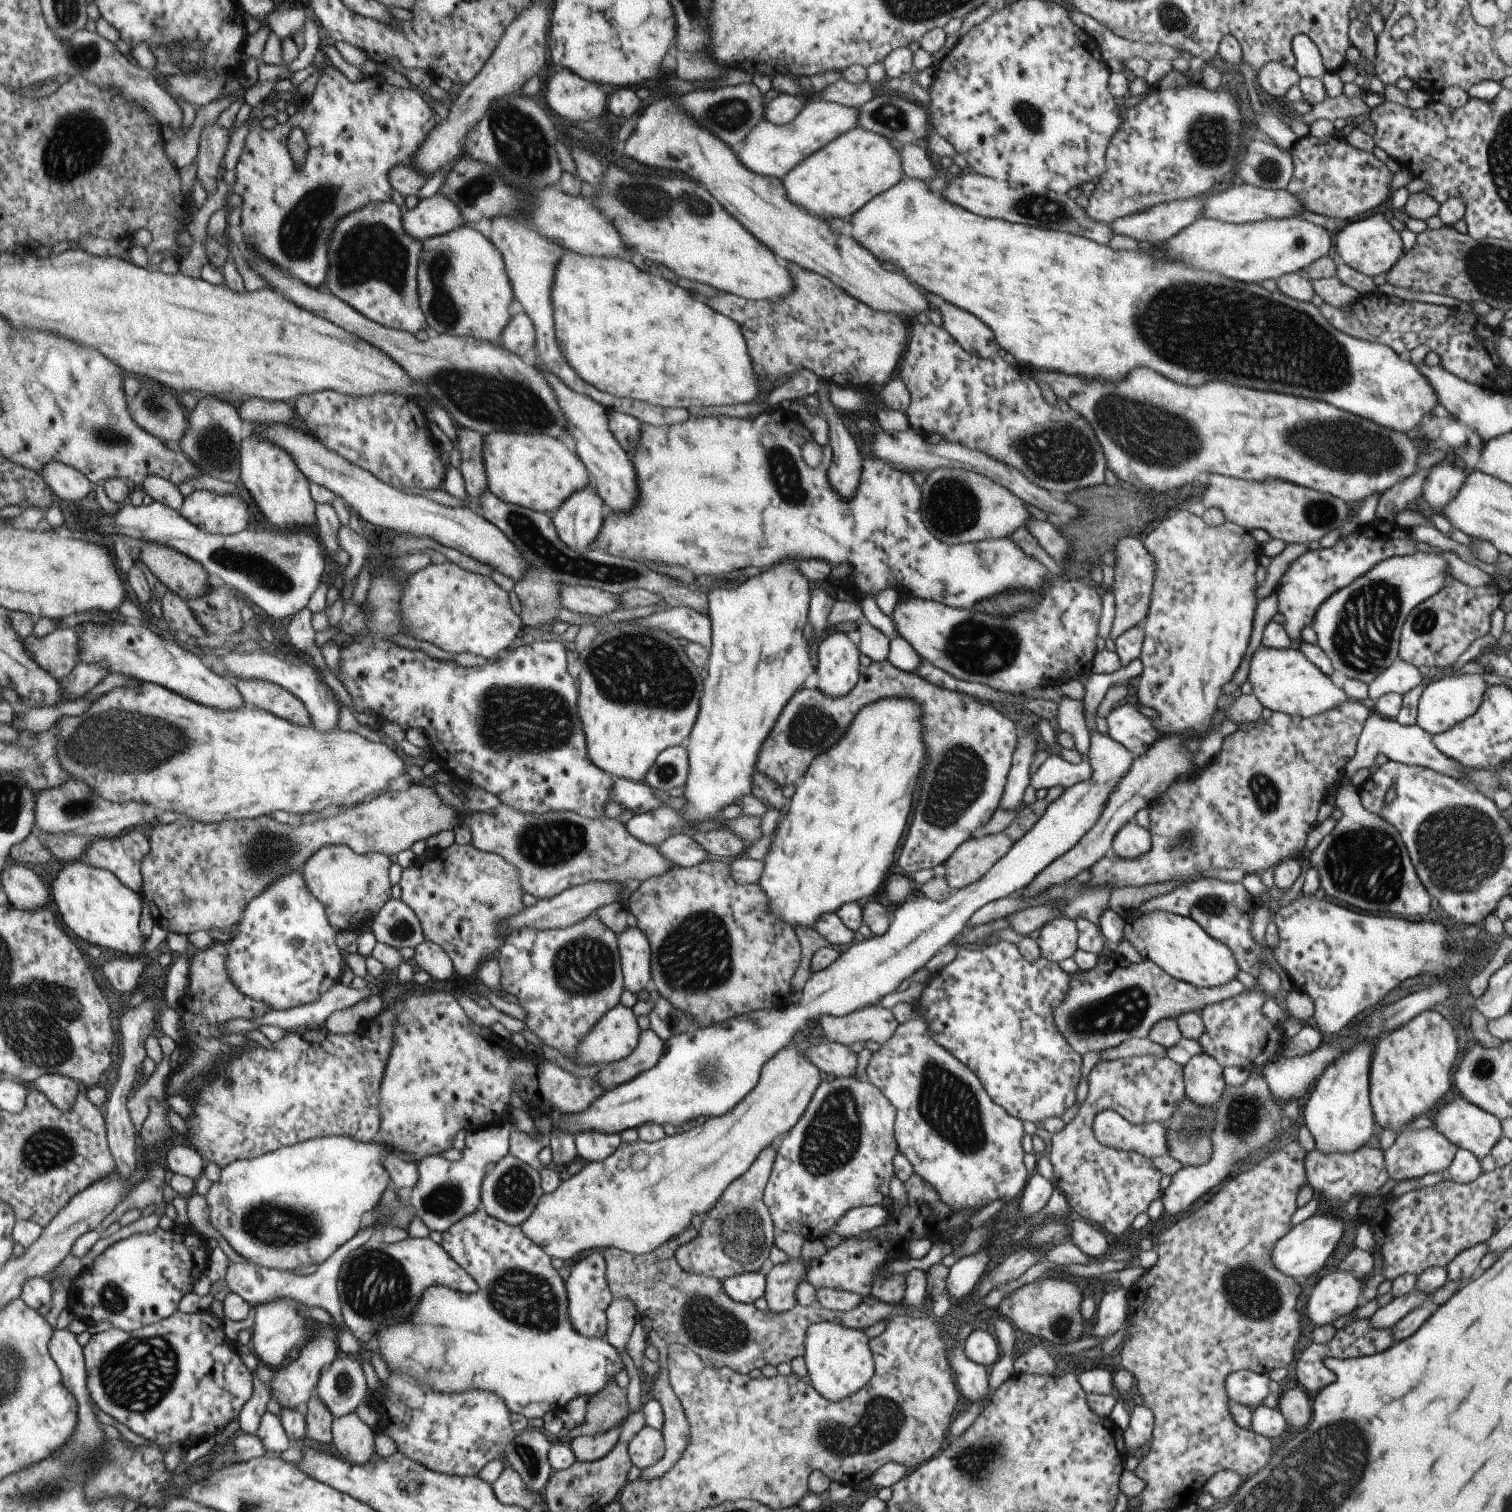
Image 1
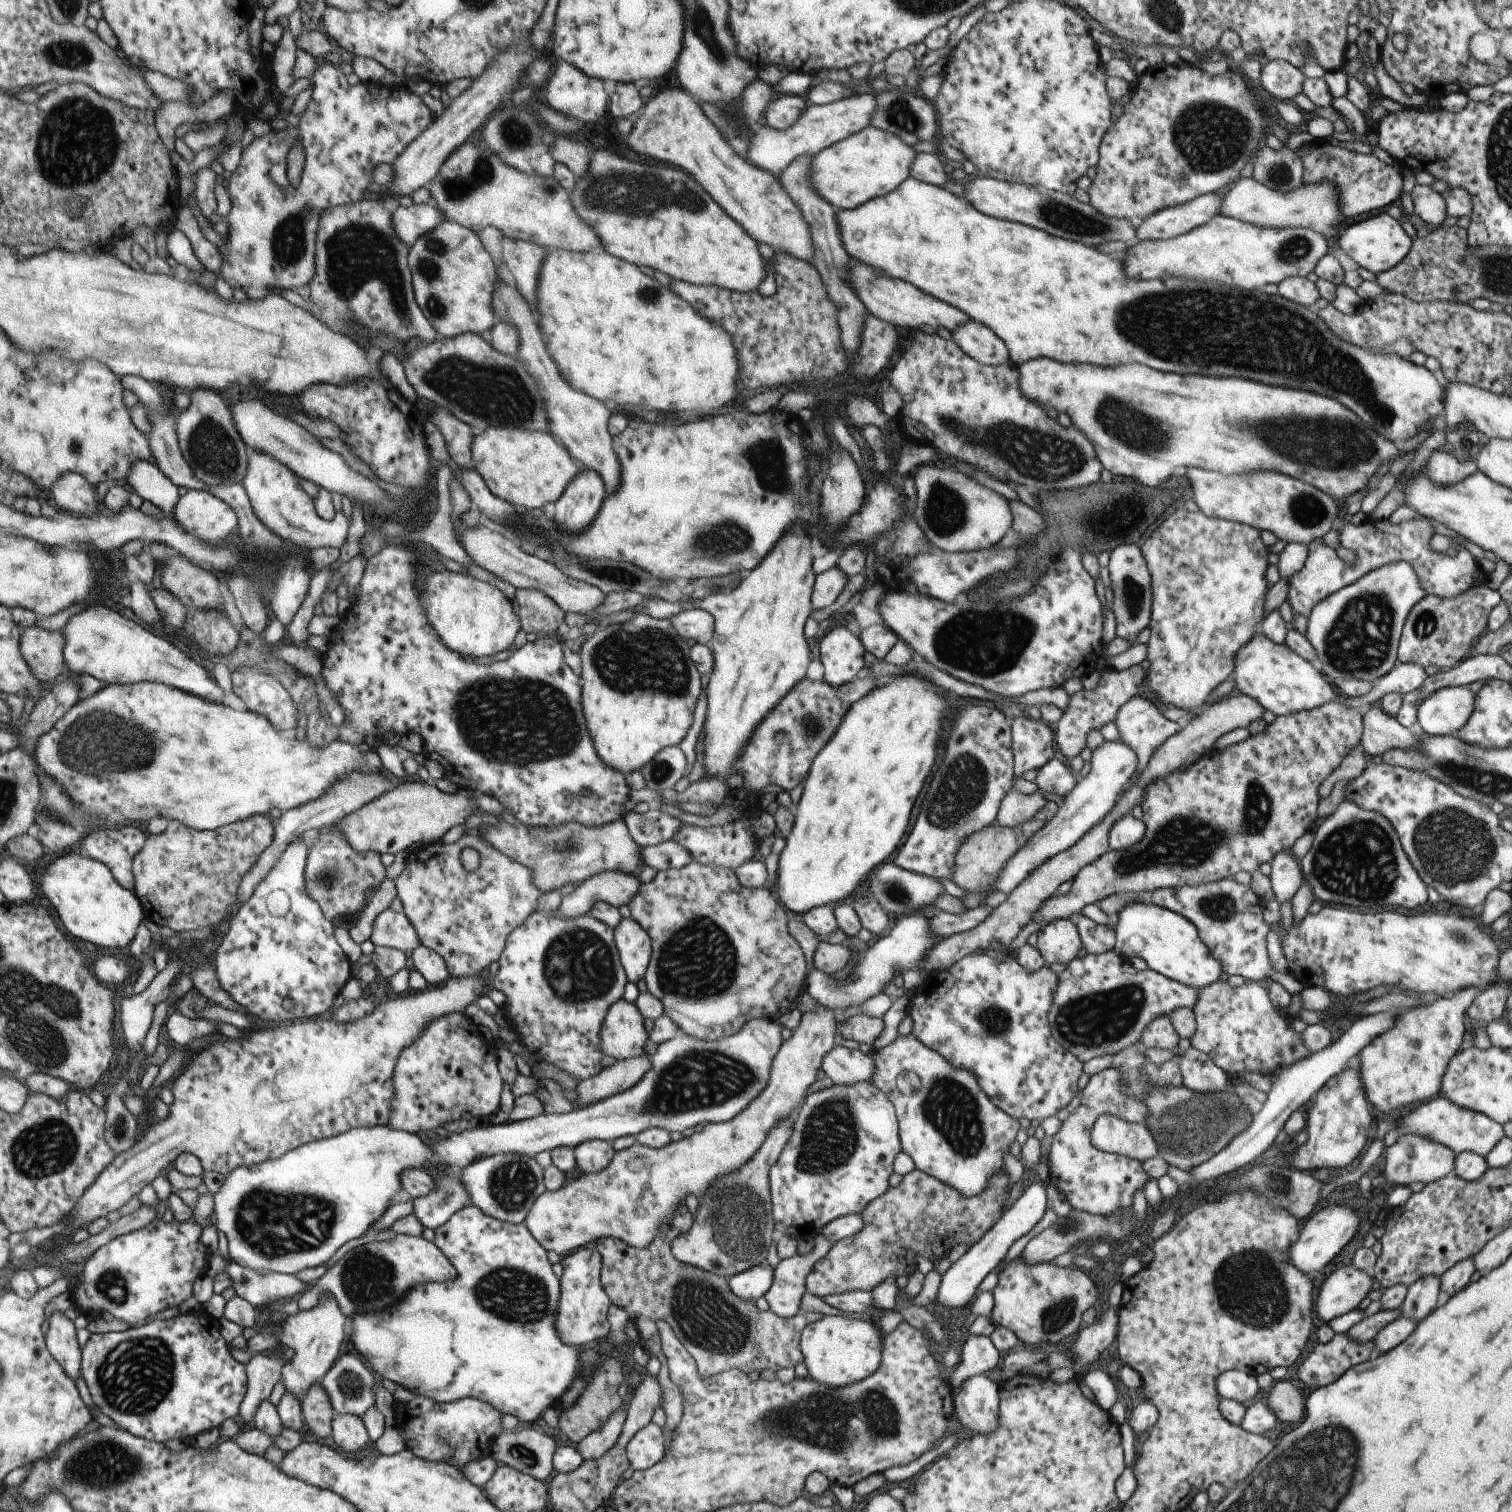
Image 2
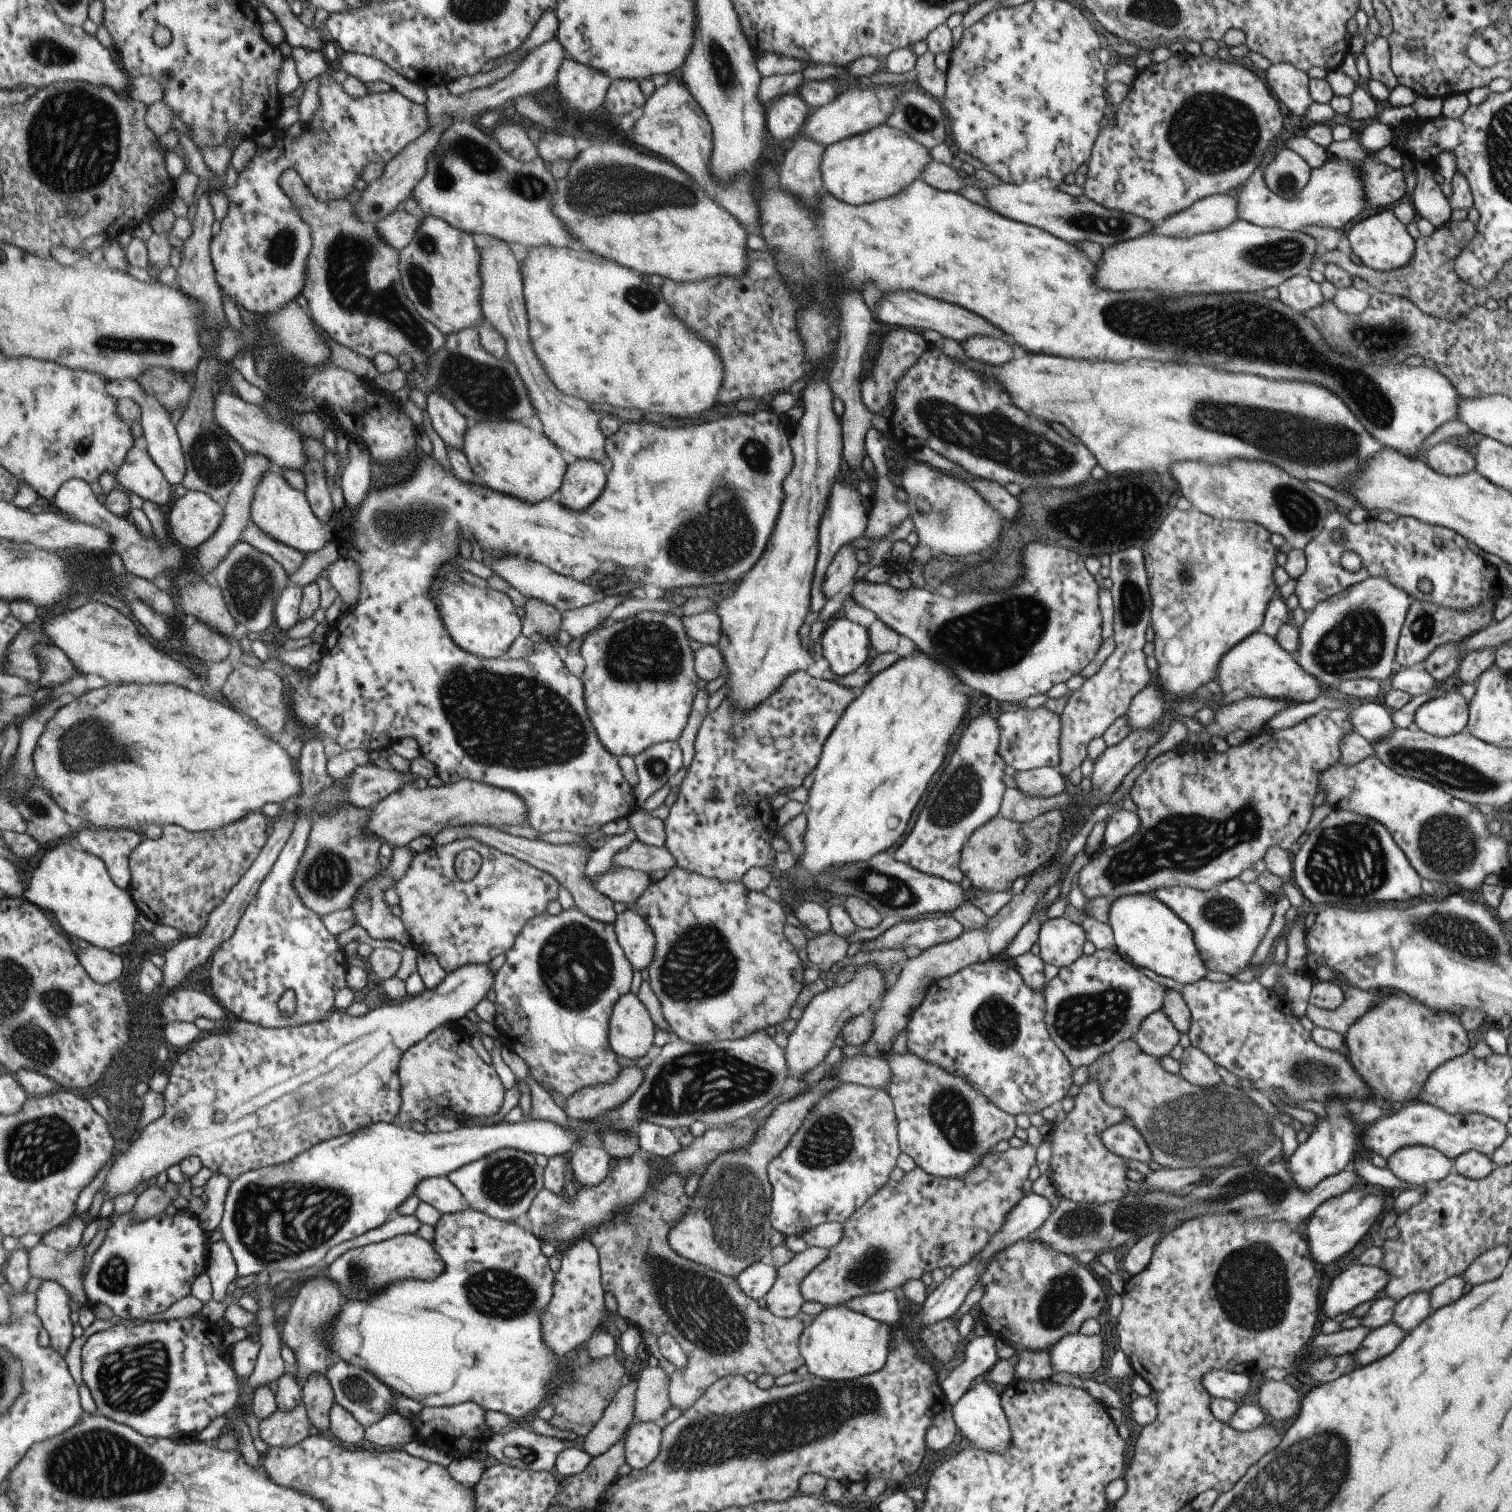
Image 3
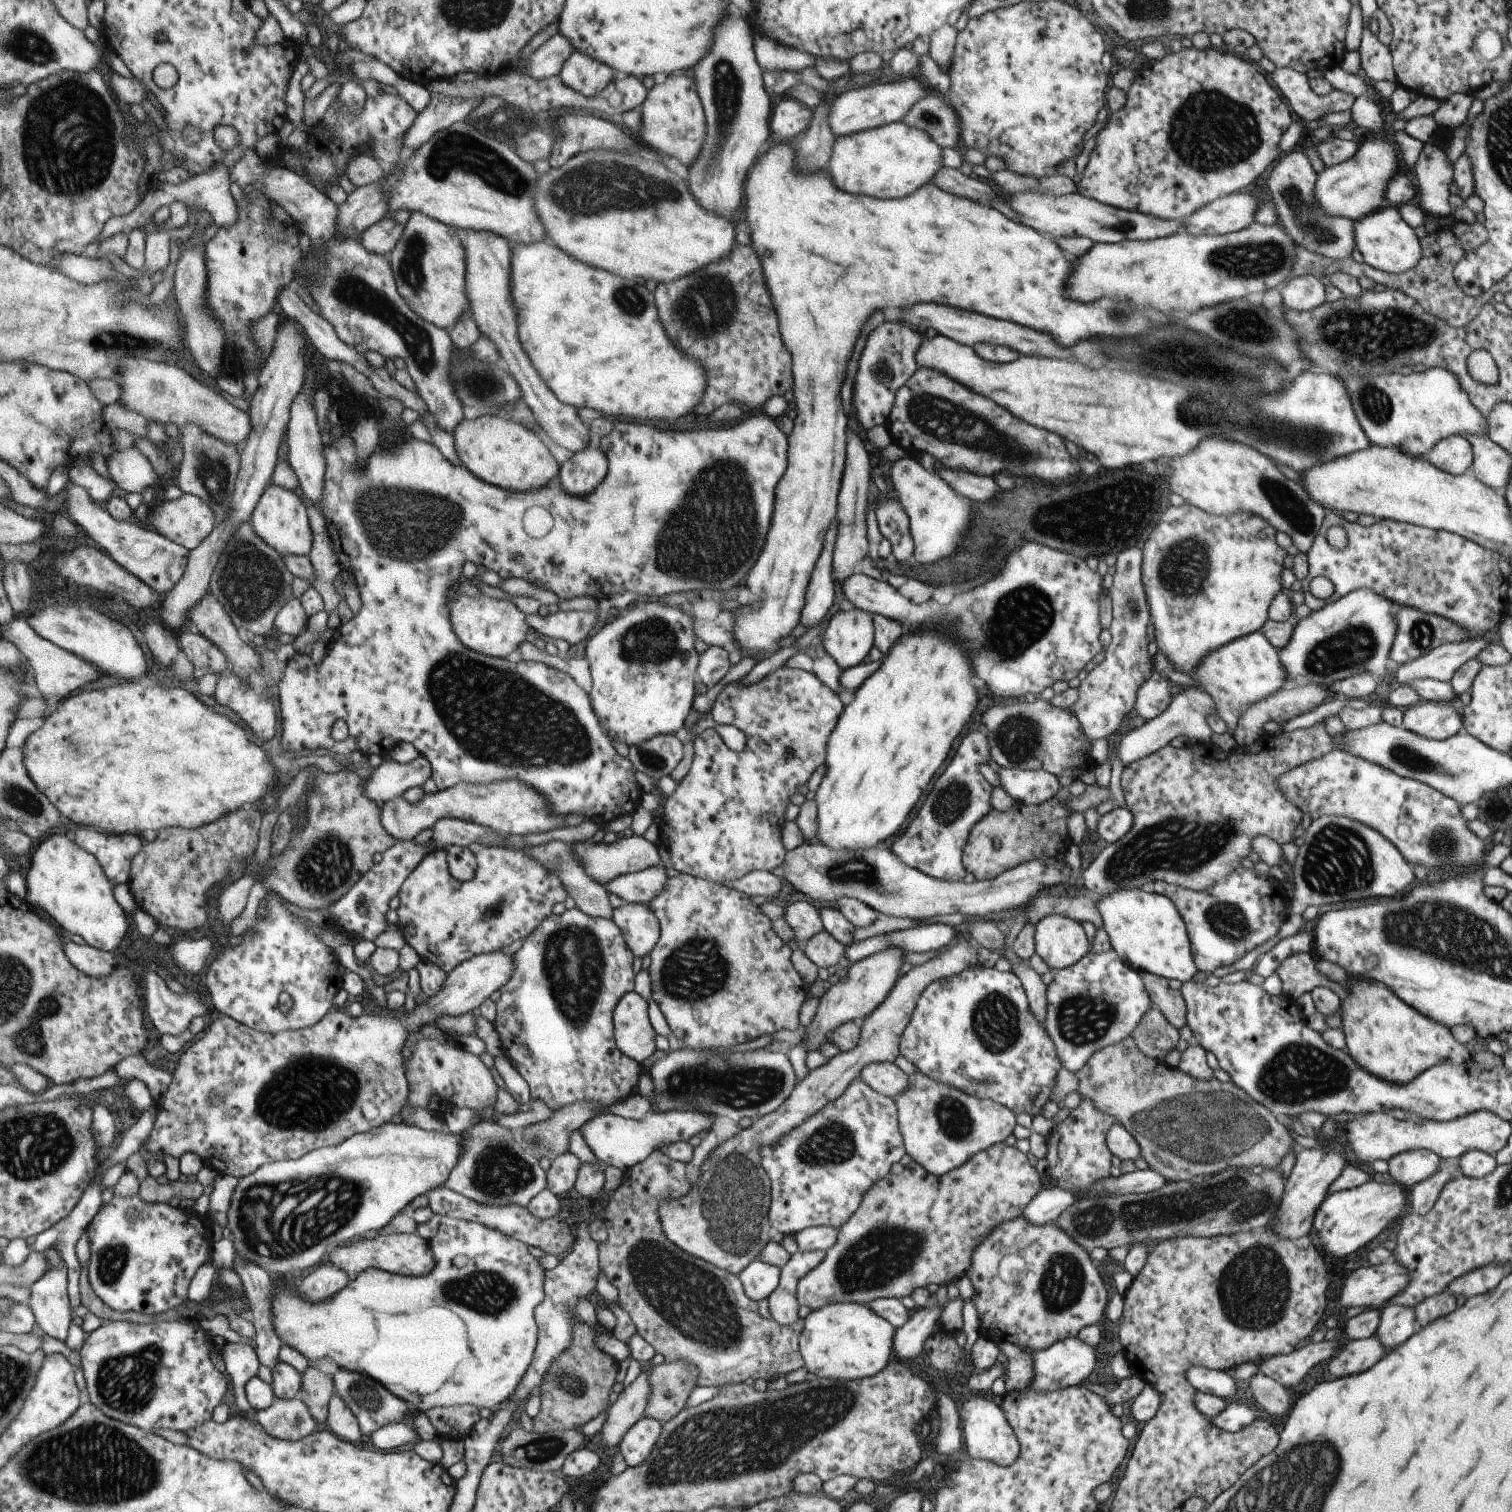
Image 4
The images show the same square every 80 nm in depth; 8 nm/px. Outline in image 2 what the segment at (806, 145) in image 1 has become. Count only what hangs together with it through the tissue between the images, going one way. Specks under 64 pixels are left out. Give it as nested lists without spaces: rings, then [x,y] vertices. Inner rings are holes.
[[[853,93],[824,105],[810,105],[809,108],[803,109],[799,118],[784,131],[776,131],[761,121],[748,142],[745,160],[751,160],[751,164],[756,167],[779,176],[796,156],[813,156],[825,147],[869,126],[875,106],[875,97],[871,94]]]

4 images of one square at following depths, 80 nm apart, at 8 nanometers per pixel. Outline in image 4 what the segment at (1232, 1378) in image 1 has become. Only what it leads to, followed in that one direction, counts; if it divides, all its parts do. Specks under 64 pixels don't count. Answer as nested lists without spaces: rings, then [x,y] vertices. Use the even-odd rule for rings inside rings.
[[[1190,1366],[1184,1370],[1184,1377],[1186,1382],[1200,1393],[1224,1399],[1233,1396],[1235,1392],[1234,1379],[1227,1376],[1224,1371]]]

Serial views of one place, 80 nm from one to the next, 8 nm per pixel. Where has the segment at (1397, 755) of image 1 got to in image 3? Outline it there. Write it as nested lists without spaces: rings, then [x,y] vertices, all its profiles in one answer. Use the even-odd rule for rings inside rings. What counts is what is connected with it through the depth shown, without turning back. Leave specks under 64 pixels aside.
[[[1366,703],[1347,711],[1352,730],[1360,734],[1369,743],[1378,741],[1385,736],[1394,726],[1390,714],[1387,714],[1383,705]]]

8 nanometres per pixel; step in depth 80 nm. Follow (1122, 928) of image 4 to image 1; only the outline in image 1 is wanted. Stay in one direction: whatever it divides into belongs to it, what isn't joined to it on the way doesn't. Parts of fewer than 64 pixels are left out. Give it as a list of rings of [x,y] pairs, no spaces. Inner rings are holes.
[[[1139,909],[1128,912],[1123,918],[1122,940],[1129,942],[1138,954],[1150,960],[1158,969],[1177,980],[1196,987],[1218,987],[1233,982],[1239,971],[1232,952],[1219,941],[1213,940],[1195,921],[1190,918],[1165,911],[1143,911]]]

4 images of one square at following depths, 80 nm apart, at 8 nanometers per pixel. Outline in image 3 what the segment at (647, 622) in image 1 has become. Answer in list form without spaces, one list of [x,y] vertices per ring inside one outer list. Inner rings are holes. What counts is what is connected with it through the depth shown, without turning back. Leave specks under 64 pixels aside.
[[[706,611],[681,619],[685,634],[702,645],[716,645],[719,640],[720,618],[715,611]]]

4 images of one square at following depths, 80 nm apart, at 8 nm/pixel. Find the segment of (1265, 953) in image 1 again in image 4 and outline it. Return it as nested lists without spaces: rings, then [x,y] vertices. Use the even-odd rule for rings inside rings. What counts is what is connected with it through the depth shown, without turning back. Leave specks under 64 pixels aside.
[[[1248,862],[1235,865],[1222,879],[1217,879],[1211,888],[1204,891],[1184,889],[1163,881],[1152,883],[1150,888],[1161,896],[1166,896],[1175,905],[1187,933],[1191,958],[1196,970],[1205,974],[1211,974],[1215,968],[1233,964],[1235,960],[1245,956],[1255,946],[1273,938],[1279,932],[1279,927],[1282,926],[1288,914],[1290,904],[1283,884],[1277,884],[1268,875],[1256,874]]]

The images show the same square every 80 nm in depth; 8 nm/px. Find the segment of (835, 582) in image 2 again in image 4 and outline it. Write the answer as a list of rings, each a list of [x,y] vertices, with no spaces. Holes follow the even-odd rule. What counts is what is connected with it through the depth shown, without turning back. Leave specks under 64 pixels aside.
[[[847,432],[847,458],[845,458],[845,470],[843,470],[843,478],[841,478],[841,486],[839,486],[839,494],[837,494],[837,530],[835,530],[834,547],[832,550],[832,564],[837,570],[837,578],[839,584],[845,580],[851,572],[850,566],[859,562],[869,552],[867,536],[865,535],[865,512],[867,512],[867,482],[869,482],[869,464],[867,464],[867,450],[865,444],[861,442],[861,438],[855,432]]]

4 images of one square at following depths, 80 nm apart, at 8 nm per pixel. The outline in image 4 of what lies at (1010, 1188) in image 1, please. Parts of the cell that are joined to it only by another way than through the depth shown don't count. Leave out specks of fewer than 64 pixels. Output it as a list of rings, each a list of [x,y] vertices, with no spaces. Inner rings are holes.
[[[921,1072],[908,1076],[908,1081],[910,1085],[900,1095],[893,1098],[898,1114],[899,1130],[905,1154],[929,1174],[941,1176],[967,1162],[976,1152],[986,1149],[989,1145],[1004,1142],[1005,1138],[1012,1134],[1015,1126],[1014,1114],[999,1103],[966,1095],[953,1086],[937,1084]]]

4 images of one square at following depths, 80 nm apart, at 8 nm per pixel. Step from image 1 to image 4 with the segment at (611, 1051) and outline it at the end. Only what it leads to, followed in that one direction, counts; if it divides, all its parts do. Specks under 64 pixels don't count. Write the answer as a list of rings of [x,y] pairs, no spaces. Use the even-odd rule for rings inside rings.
[[[634,991],[619,997],[612,1010],[612,1029],[616,1047],[642,1064],[656,1050],[655,1033],[647,1017],[647,1001]]]

